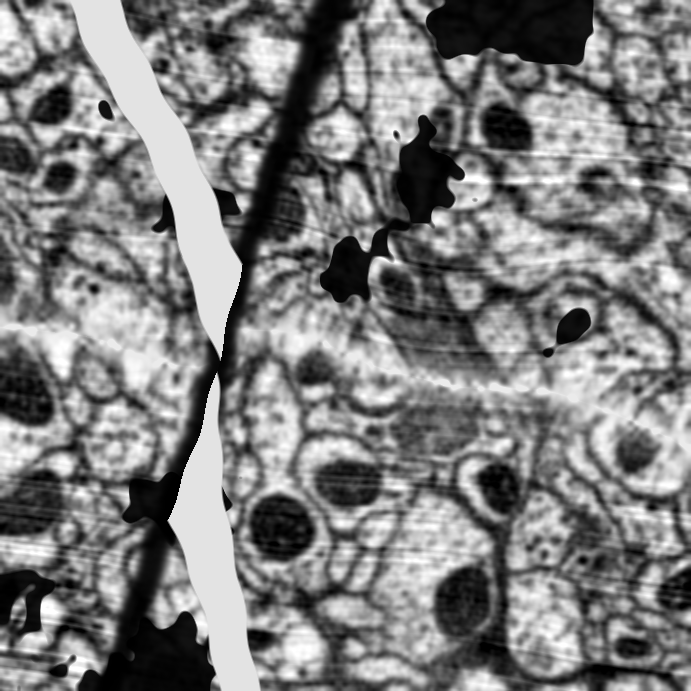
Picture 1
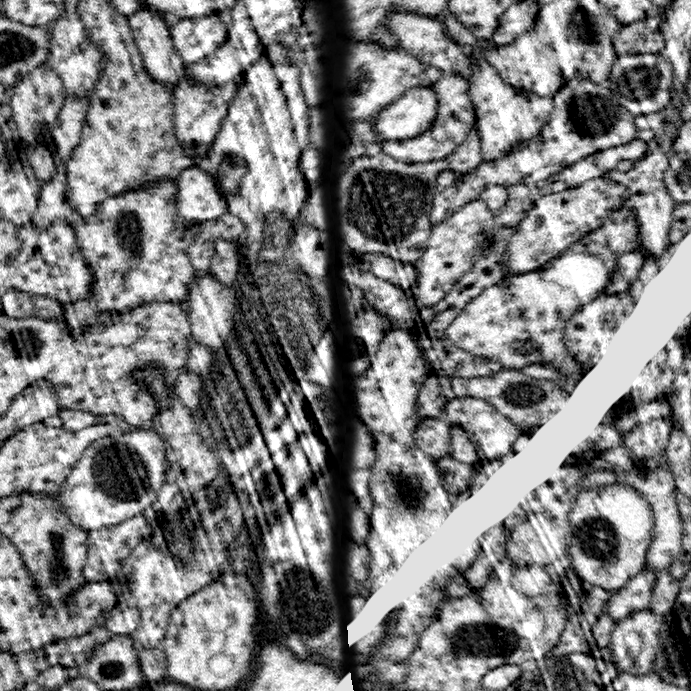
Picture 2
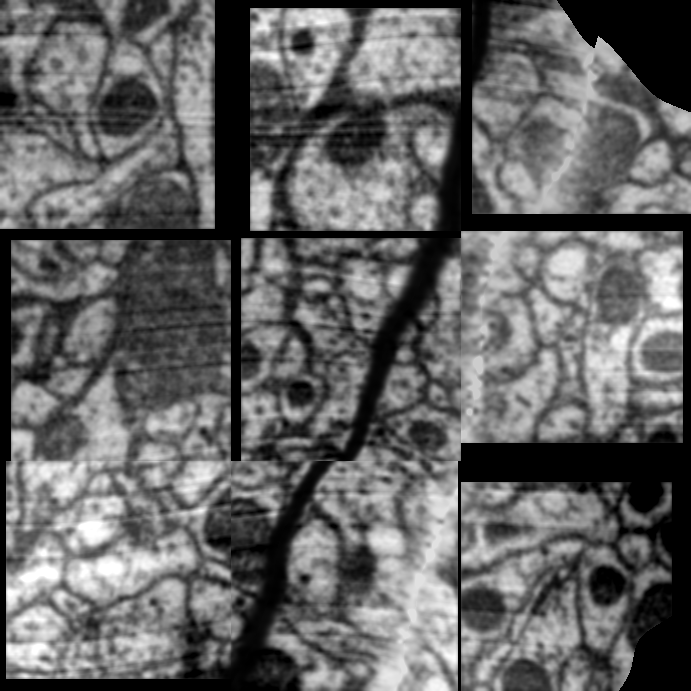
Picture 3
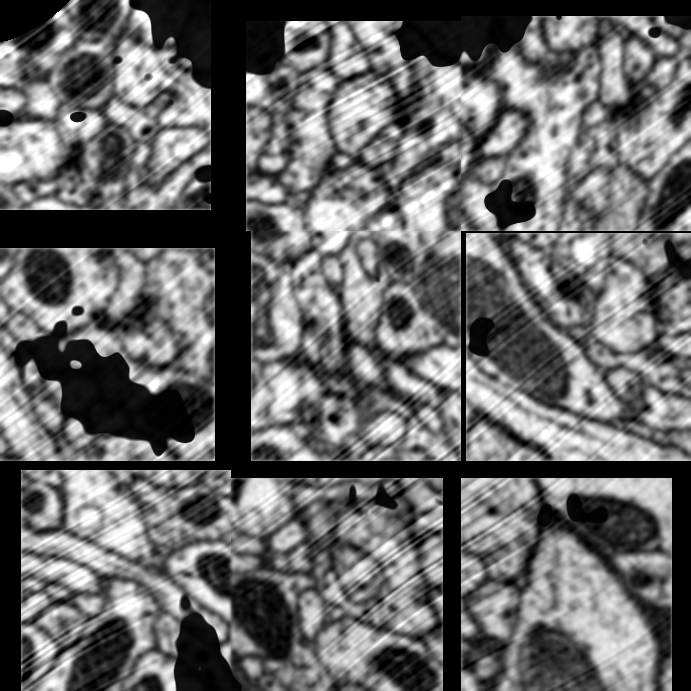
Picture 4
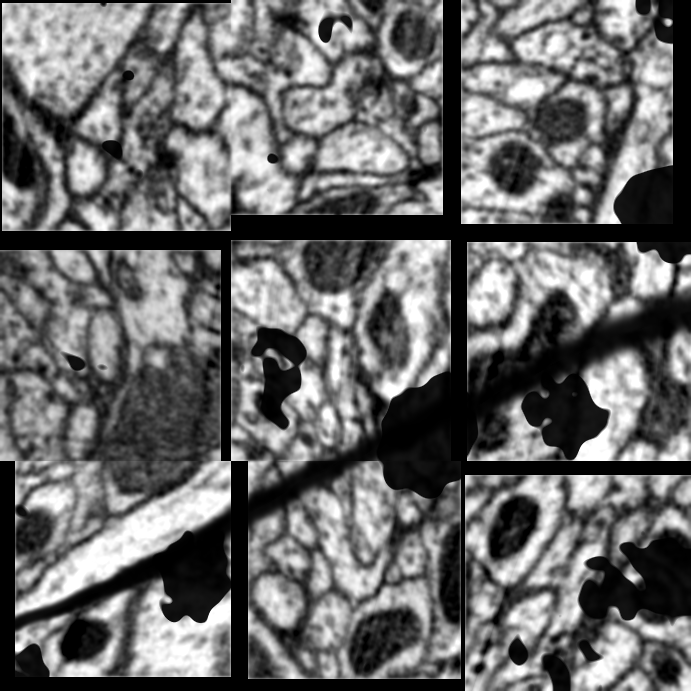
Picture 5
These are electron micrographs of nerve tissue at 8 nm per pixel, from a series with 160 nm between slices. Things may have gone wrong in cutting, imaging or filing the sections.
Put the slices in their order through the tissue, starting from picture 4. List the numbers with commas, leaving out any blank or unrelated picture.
4, 5, 3, 2, 1

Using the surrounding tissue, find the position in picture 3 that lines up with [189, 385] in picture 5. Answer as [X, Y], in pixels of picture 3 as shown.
[169, 360]

